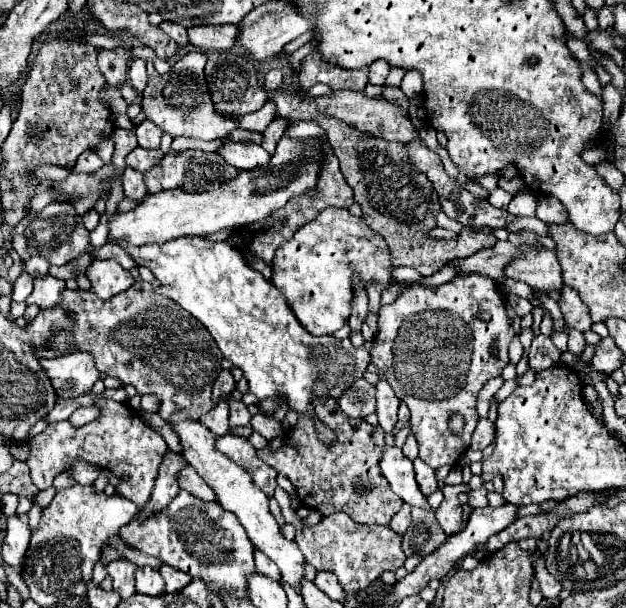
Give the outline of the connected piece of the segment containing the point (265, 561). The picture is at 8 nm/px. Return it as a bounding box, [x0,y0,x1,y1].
[255,548,279,580]

